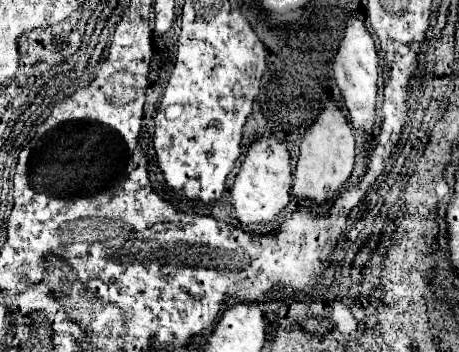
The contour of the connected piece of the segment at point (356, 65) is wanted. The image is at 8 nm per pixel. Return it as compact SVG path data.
M349 18L343 30L343 40L339 44L337 56L333 60L333 76L335 82L343 94L343 102L349 110L353 126L371 132L373 116L375 116L375 104L377 104L377 80L379 80L379 58L375 50L375 42L371 34L367 32L365 24L357 18Z

